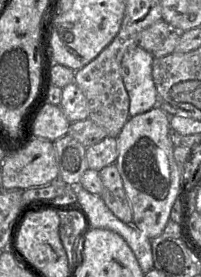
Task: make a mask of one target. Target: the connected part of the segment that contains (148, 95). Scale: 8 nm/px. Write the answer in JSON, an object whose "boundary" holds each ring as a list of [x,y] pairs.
{"boundary":[[[135,46],[121,61],[121,76],[129,95],[130,117],[144,113],[159,104],[159,95],[152,77],[151,52]]]}

